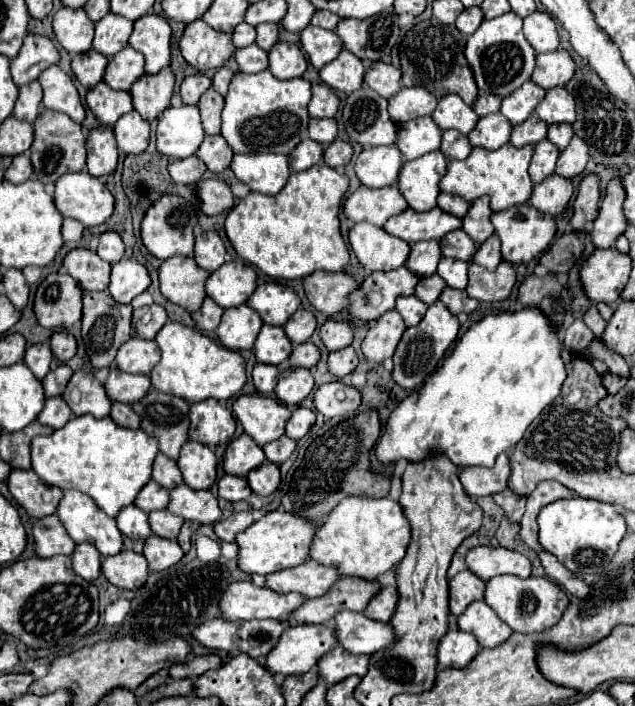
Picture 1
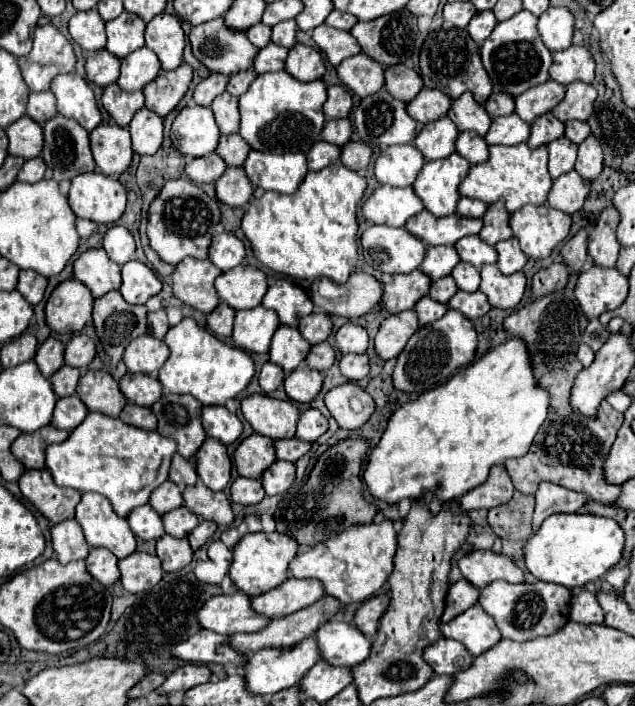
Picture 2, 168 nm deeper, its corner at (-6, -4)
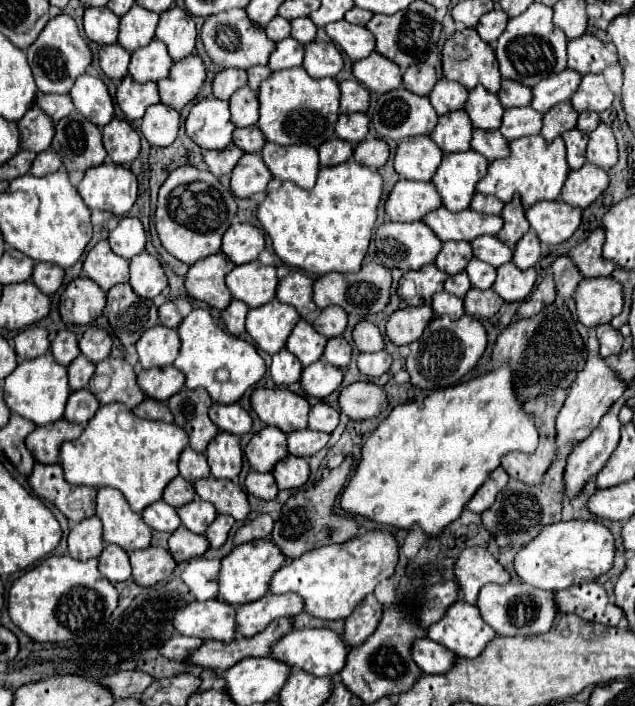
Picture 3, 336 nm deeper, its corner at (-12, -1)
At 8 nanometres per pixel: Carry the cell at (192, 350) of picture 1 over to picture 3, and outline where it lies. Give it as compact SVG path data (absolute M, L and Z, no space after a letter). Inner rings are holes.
M194 309L188 317L184 317L178 325L178 335L182 341L182 349L174 361L174 367L184 373L184 387L204 387L216 403L236 403L266 373L264 359L258 355L256 347L244 339L226 333L206 309ZM220 371L226 371L224 379L218 377Z

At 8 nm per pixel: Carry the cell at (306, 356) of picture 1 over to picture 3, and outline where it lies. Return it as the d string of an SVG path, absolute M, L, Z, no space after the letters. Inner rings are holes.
M332 337L332 339L328 339L328 343L324 347L322 359L332 363L332 365L338 365L340 369L344 369L350 363L350 355L352 355L352 349L344 341L344 337Z

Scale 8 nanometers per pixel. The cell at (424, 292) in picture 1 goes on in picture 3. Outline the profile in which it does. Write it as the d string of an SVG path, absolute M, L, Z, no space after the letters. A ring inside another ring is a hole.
M464 271L462 273L456 273L456 275L450 275L446 279L446 283L444 283L444 291L452 293L456 297L464 297L470 287L472 287L470 285L470 279L468 279L468 275Z

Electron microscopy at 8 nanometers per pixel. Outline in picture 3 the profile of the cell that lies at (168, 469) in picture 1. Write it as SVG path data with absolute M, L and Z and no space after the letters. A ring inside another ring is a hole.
M186 447L180 455L180 475L188 481L198 481L210 475L208 463L206 463L206 455L204 453L196 453L194 449Z

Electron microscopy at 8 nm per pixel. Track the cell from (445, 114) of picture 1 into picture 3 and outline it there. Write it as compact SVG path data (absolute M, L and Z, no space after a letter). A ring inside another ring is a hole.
M474 87L470 91L464 111L468 113L472 125L484 131L498 129L502 123L502 113L504 113L498 97L488 93L484 87Z

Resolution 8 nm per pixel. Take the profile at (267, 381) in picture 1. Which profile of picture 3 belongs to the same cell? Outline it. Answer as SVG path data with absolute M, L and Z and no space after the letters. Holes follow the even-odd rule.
M280 349L276 355L272 355L270 375L274 385L296 383L300 379L300 373L302 373L302 365L288 349Z

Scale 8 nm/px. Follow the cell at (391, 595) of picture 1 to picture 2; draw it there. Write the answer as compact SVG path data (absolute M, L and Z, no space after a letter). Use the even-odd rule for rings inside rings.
M376 594L370 600L362 602L362 606L354 612L354 624L366 638L374 638L374 632L378 630L378 620L386 610L388 600L388 594Z

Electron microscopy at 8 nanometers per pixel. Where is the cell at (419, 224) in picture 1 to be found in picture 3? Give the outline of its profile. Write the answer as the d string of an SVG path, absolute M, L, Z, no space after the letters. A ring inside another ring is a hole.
M440 207L436 211L430 211L422 223L426 223L440 241L467 241L480 235L496 235L502 229L502 217L500 215L484 215L476 211L460 211L450 213L448 209Z

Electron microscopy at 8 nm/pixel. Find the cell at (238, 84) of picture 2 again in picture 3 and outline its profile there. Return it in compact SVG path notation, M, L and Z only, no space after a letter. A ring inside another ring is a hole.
M252 67L252 69L248 69L248 87L254 89L254 91L258 91L260 81L264 81L270 73L272 71L268 67Z

